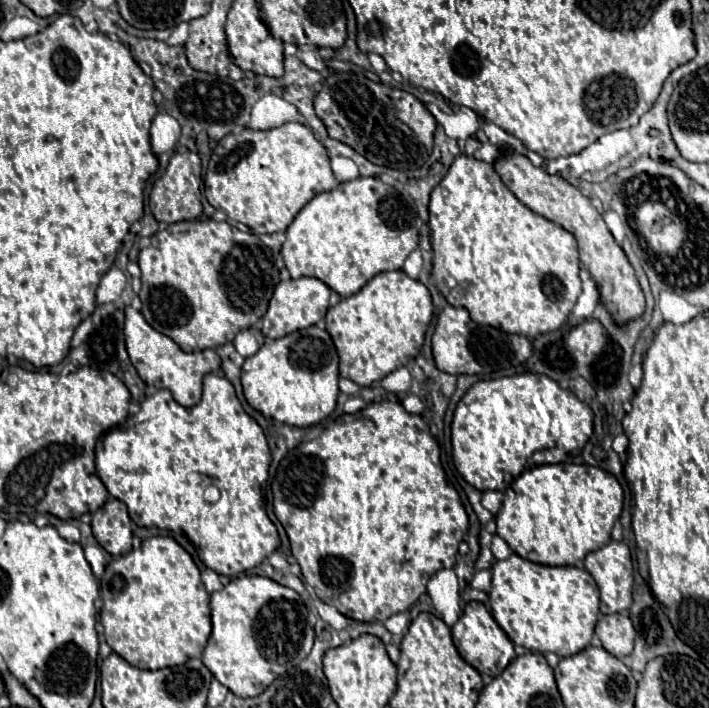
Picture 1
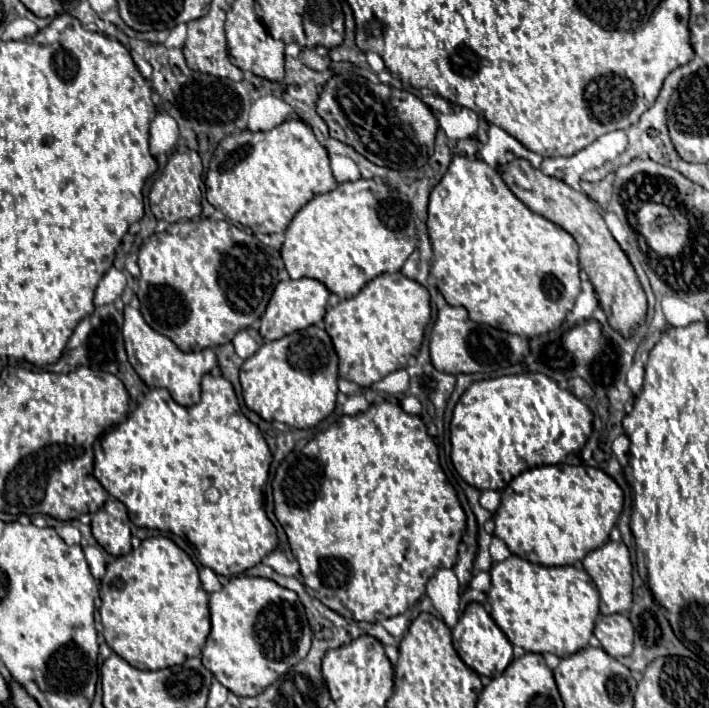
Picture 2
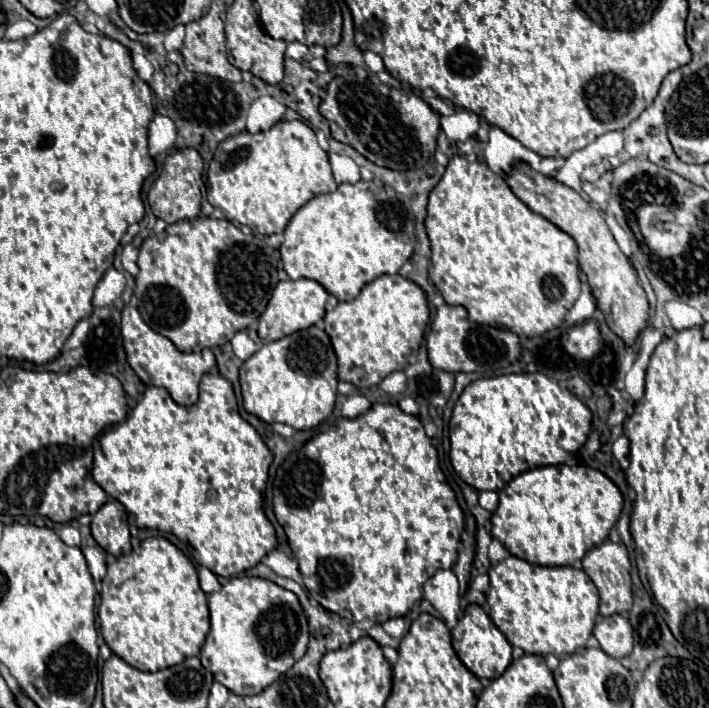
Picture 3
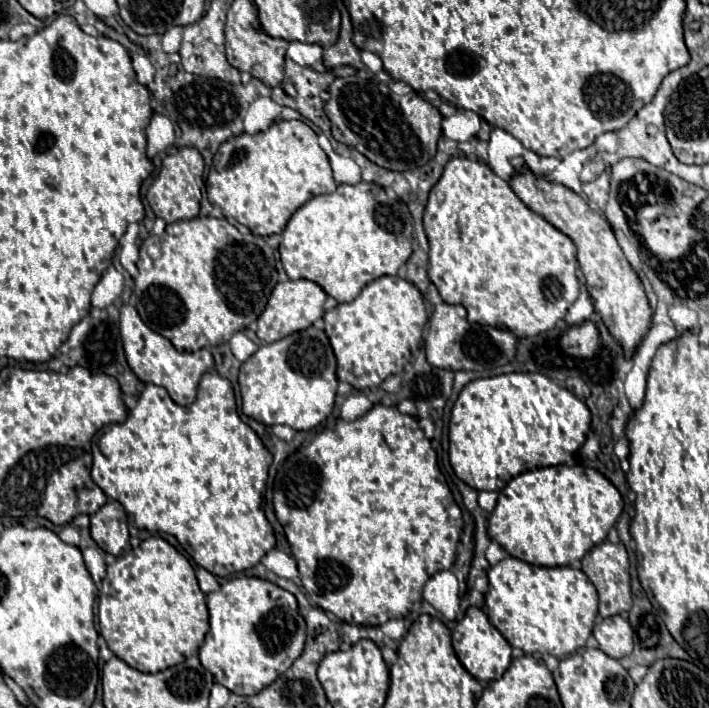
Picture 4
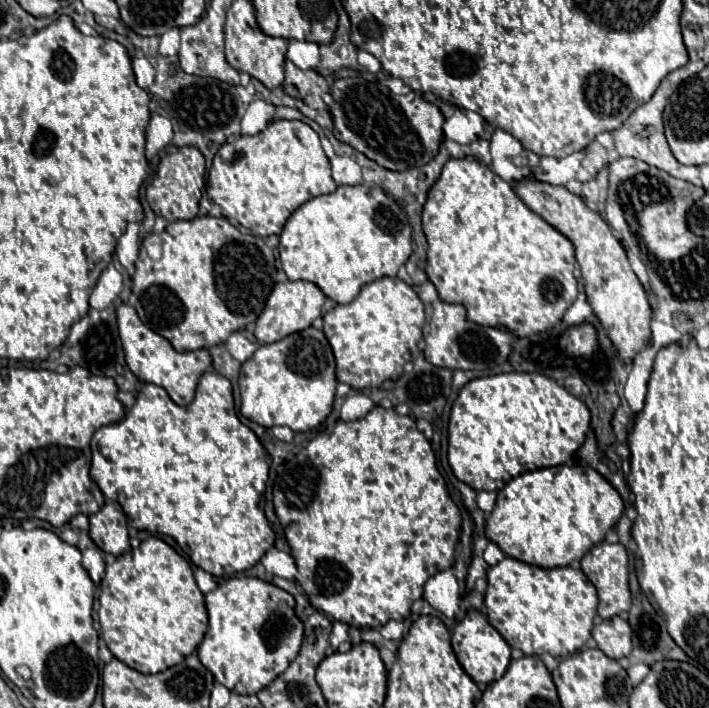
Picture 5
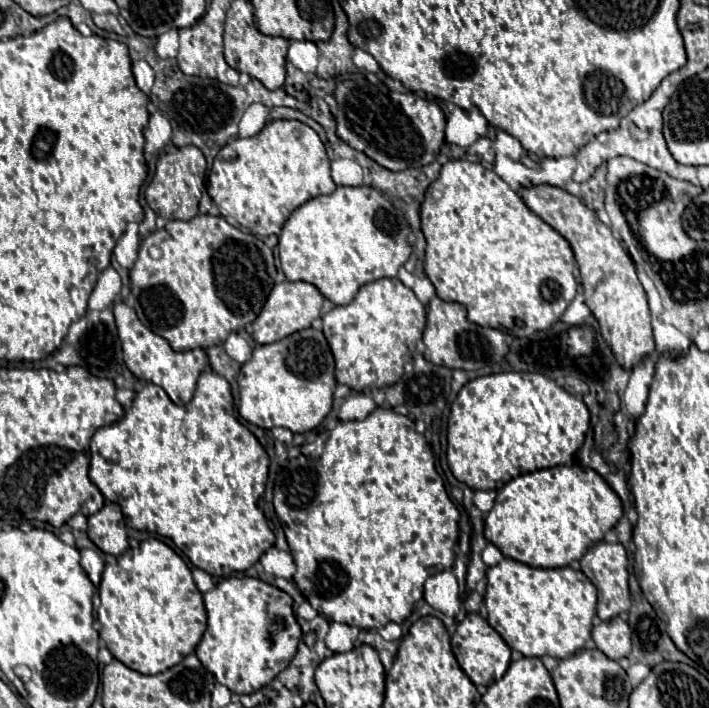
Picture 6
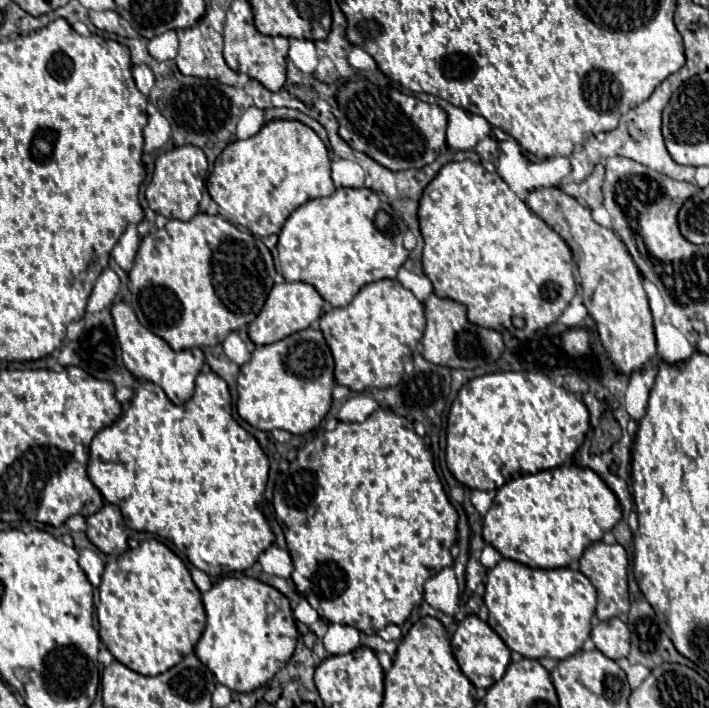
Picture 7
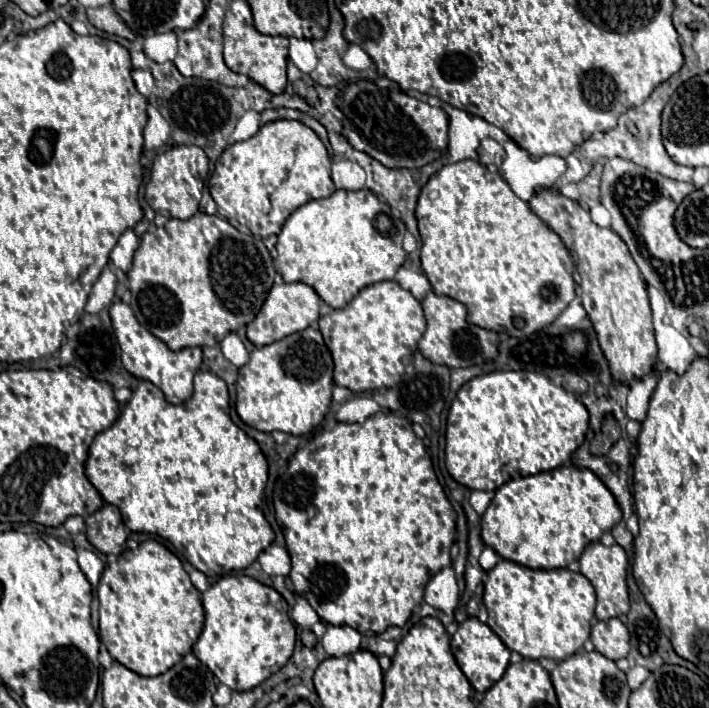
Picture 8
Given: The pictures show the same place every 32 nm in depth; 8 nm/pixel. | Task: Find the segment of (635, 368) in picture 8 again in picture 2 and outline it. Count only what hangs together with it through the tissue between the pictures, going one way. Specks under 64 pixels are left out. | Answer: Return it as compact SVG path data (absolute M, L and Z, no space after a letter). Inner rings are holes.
M514 158L508 164L498 166L498 172L506 186L514 192L518 200L522 200L532 212L548 218L550 222L564 228L568 234L572 234L580 248L580 268L586 270L590 282L596 288L598 302L608 314L608 320L614 330L628 336L634 326L644 322L646 318L646 294L636 278L636 272L624 254L624 250L618 246L614 236L610 234L602 214L596 210L594 202L584 196L582 192L574 190L566 182L546 176L542 170L534 168L524 158Z

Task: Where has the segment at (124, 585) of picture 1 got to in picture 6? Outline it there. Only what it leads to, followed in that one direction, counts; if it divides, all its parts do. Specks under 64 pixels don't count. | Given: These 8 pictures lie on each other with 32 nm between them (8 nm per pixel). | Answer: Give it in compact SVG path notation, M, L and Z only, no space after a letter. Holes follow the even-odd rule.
M148 538L140 542L136 550L128 550L118 556L112 564L106 564L102 582L100 582L100 638L106 642L112 656L124 662L128 668L140 674L160 674L178 662L184 656L192 654L202 640L206 630L206 608L202 600L202 592L196 588L192 580L192 572L188 564L164 542L158 538Z

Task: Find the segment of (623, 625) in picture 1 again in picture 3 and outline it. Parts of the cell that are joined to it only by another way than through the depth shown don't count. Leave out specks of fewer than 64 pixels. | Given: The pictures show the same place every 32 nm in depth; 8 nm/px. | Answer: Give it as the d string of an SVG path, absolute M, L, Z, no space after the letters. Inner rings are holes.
M620 614L606 616L594 626L594 636L600 642L600 648L612 658L624 658L632 652L632 634L634 630L630 622Z

